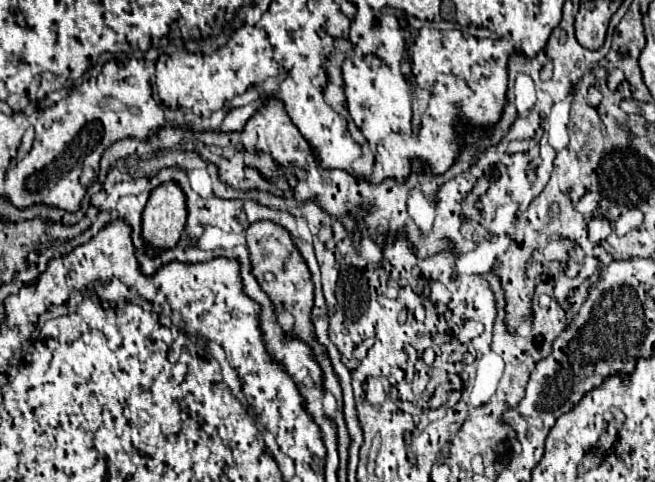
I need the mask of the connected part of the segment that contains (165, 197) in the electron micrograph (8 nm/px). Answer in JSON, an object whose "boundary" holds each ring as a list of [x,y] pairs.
{"boundary":[[[173,182],[151,192],[141,216],[141,236],[149,250],[171,250],[181,240],[185,228],[185,196]]]}

